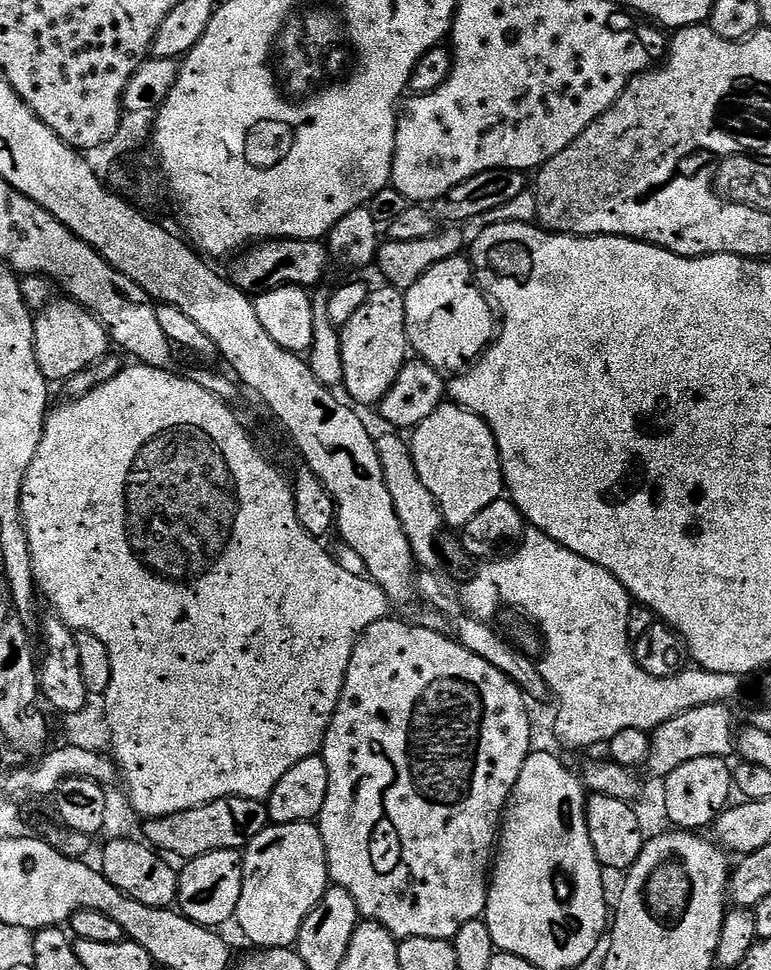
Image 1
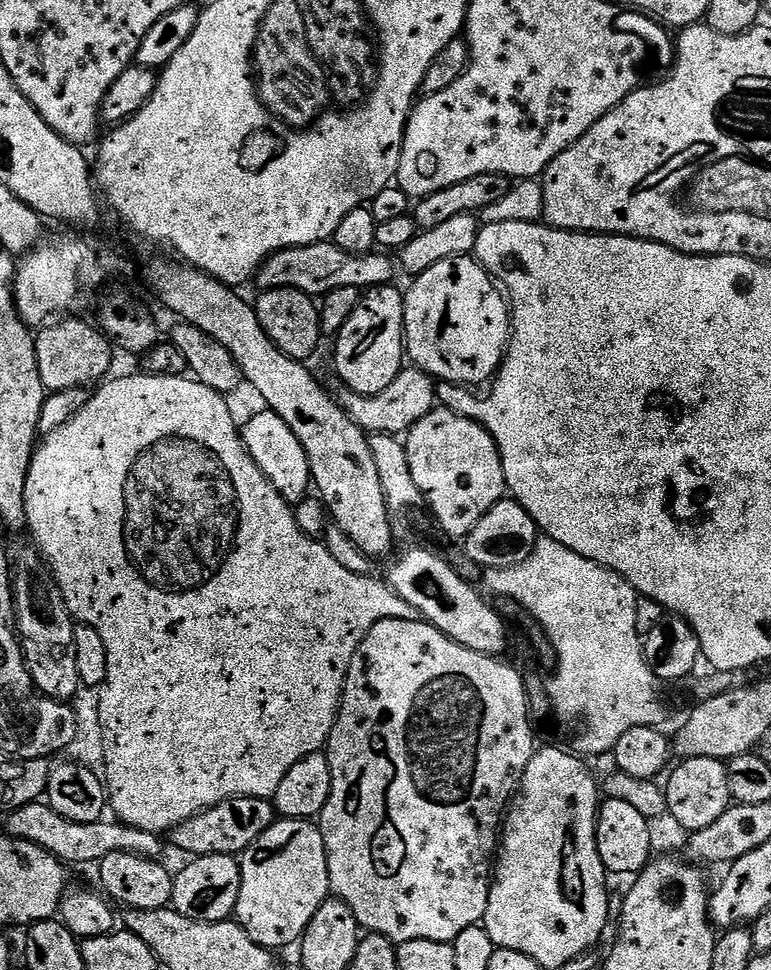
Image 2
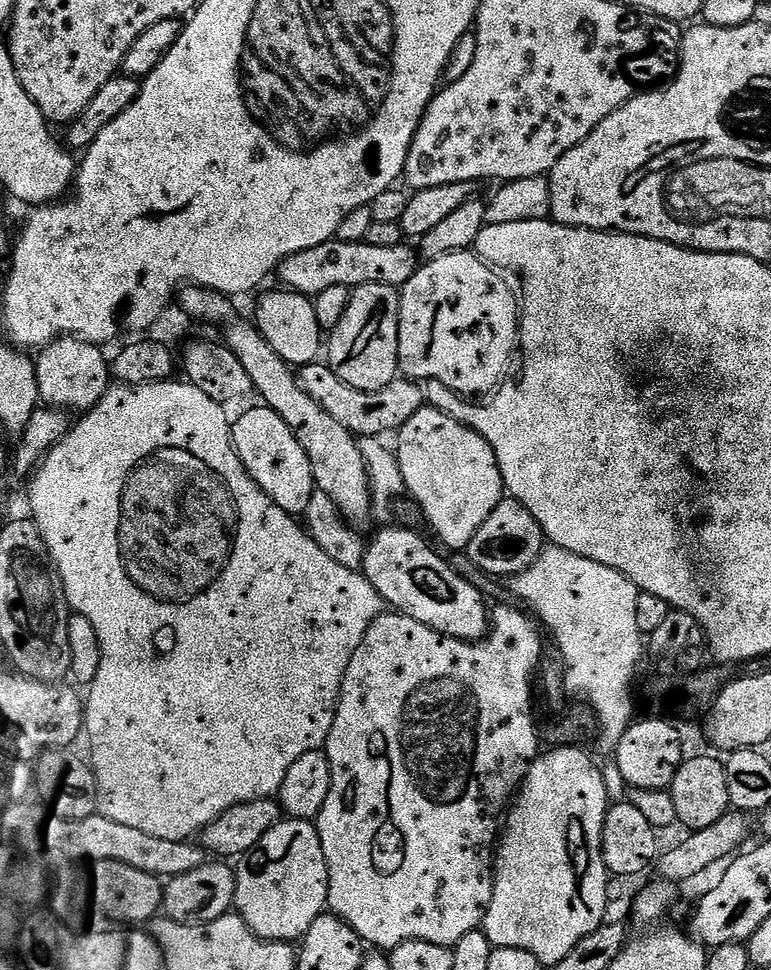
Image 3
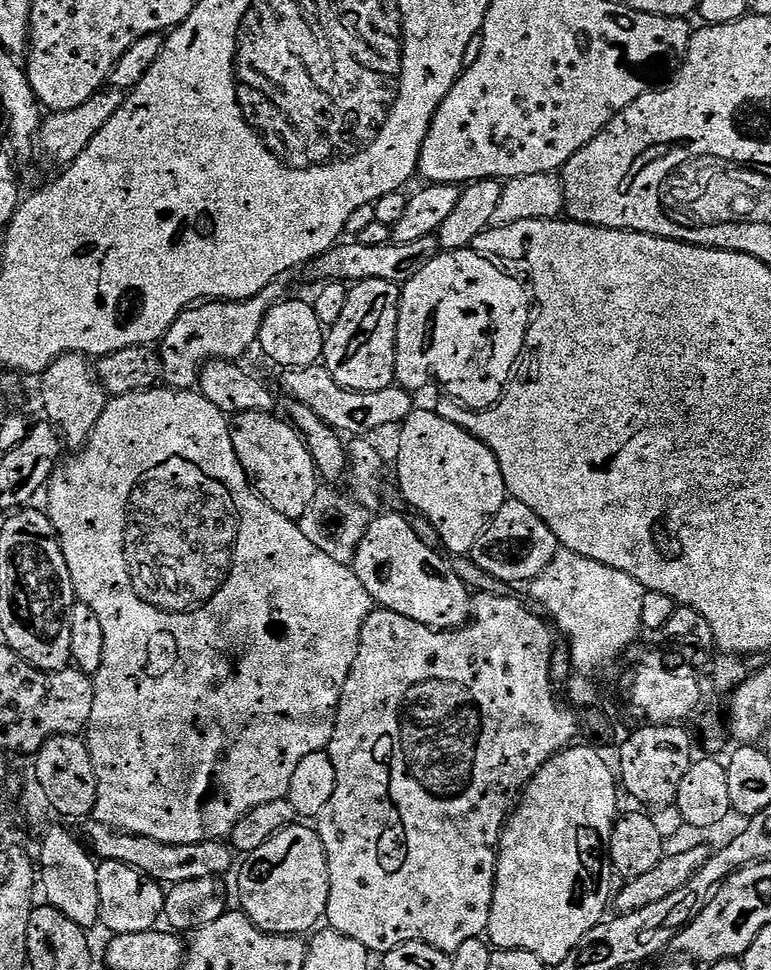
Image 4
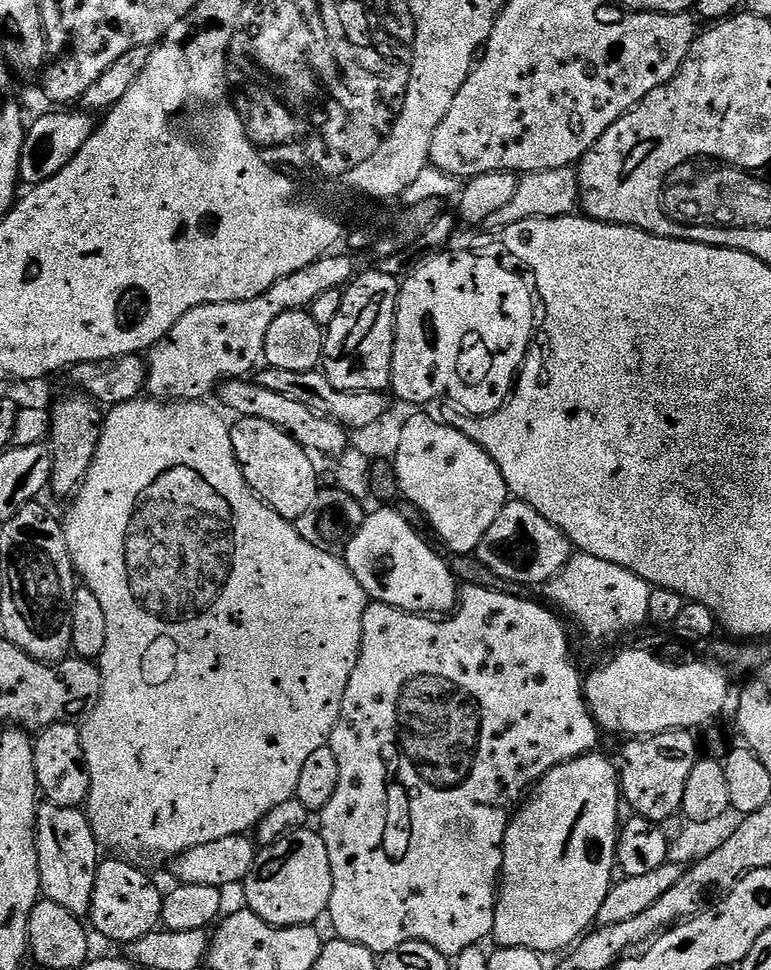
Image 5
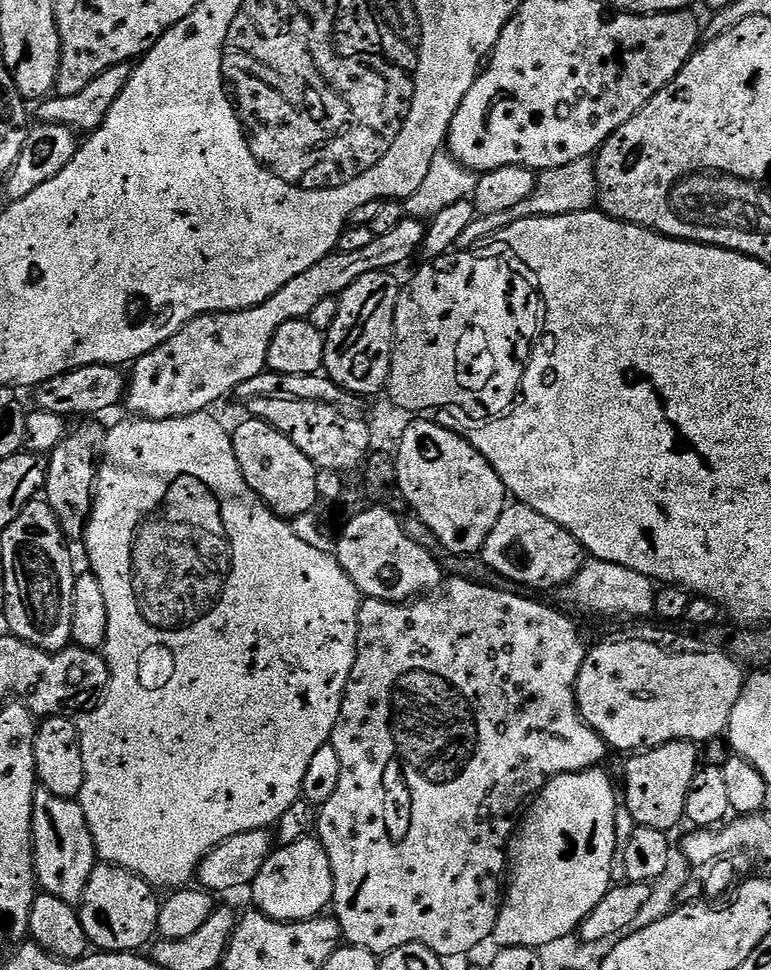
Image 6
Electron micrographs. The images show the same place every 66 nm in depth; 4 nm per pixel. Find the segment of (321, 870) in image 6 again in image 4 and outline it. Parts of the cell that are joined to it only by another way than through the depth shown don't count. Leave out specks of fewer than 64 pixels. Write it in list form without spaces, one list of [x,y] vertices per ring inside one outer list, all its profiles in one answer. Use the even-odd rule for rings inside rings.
[[[294,823],[289,828],[283,828],[281,832],[274,834],[270,842],[262,842],[258,850],[249,852],[243,857],[244,865],[240,868],[241,905],[239,904],[239,907],[244,915],[254,922],[254,926],[275,936],[303,937],[304,932],[311,933],[325,919],[328,910],[330,878],[326,850],[322,846],[322,838],[315,827],[308,825],[307,828],[304,824],[307,823]]]

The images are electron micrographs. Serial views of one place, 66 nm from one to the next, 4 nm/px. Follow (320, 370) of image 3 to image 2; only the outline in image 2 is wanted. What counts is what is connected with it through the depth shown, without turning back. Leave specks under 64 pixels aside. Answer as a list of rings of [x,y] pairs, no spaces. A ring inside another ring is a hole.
[[[405,366],[400,369],[398,378],[394,378],[394,382],[390,382],[390,386],[382,390],[382,394],[359,396],[356,392],[344,390],[338,396],[338,403],[365,433],[399,437],[409,432],[419,420],[426,418],[426,414],[437,407],[436,386],[437,381],[427,372],[415,366]]]

